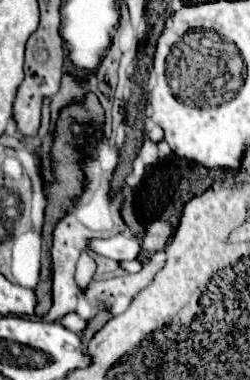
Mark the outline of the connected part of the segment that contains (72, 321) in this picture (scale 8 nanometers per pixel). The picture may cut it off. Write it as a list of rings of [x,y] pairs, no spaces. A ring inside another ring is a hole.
[[[70,312],[68,316],[64,316],[60,323],[63,324],[68,330],[74,330],[74,332],[82,332],[84,326],[86,326],[86,320],[82,320],[78,314]]]

